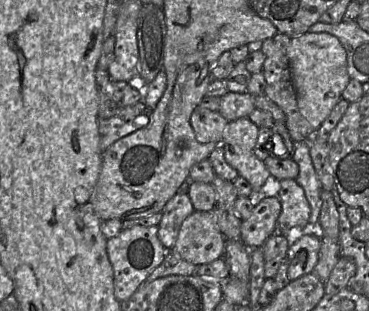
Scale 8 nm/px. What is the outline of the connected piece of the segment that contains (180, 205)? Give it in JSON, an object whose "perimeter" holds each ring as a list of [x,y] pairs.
{"perimeter":[[[177,192],[166,203],[158,224],[158,238],[166,249],[171,250],[175,245],[183,221],[194,211],[188,193]]]}

